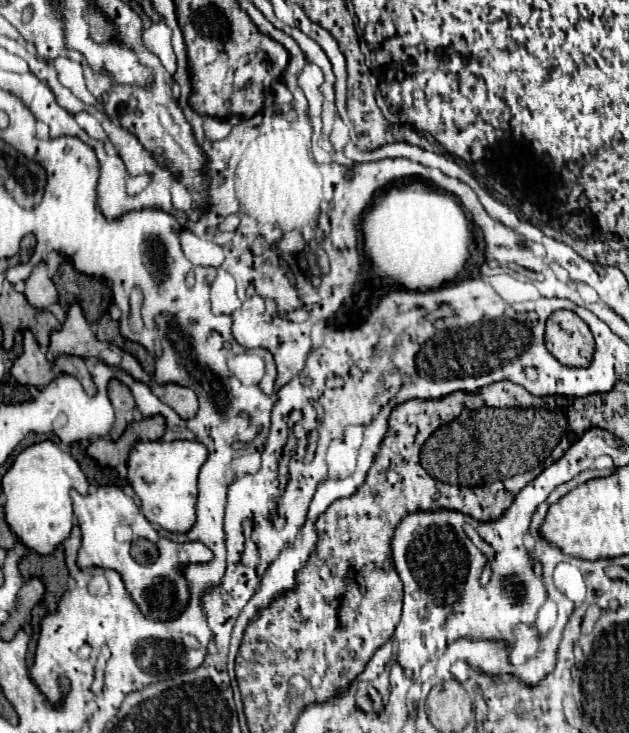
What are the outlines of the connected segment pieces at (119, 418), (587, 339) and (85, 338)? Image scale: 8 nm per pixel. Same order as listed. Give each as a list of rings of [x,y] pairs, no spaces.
[[[112,380],[108,386],[108,398],[110,398],[114,412],[116,412],[116,422],[114,422],[114,428],[110,432],[110,440],[118,440],[122,436],[122,432],[126,430],[126,426],[134,420],[136,406],[134,406],[134,398],[128,392],[128,388],[116,380]]]
[[[558,310],[546,322],[546,348],[548,352],[568,354],[568,364],[586,368],[592,362],[594,338],[574,312]]]
[[[72,304],[62,324],[62,330],[52,332],[48,346],[48,360],[54,362],[58,356],[82,356],[82,358],[100,358],[104,344],[92,334],[82,310],[78,304]]]

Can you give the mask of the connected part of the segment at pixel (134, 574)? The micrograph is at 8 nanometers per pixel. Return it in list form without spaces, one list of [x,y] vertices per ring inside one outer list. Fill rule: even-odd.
[[[102,486],[92,494],[80,496],[78,492],[72,492],[72,504],[74,504],[74,514],[76,522],[82,530],[82,548],[78,552],[78,566],[80,568],[110,568],[116,570],[124,586],[128,590],[128,596],[136,604],[136,608],[152,620],[166,622],[166,620],[176,620],[184,608],[188,606],[190,592],[188,592],[188,580],[186,580],[186,564],[206,564],[214,558],[212,550],[206,548],[200,542],[188,542],[188,544],[176,544],[166,538],[160,538],[158,530],[154,524],[150,524],[136,502],[128,498],[120,488],[116,486]],[[118,526],[128,526],[132,530],[132,540],[144,538],[156,544],[158,548],[158,558],[150,562],[140,562],[132,558],[132,542],[118,542],[116,540],[116,528]]]

